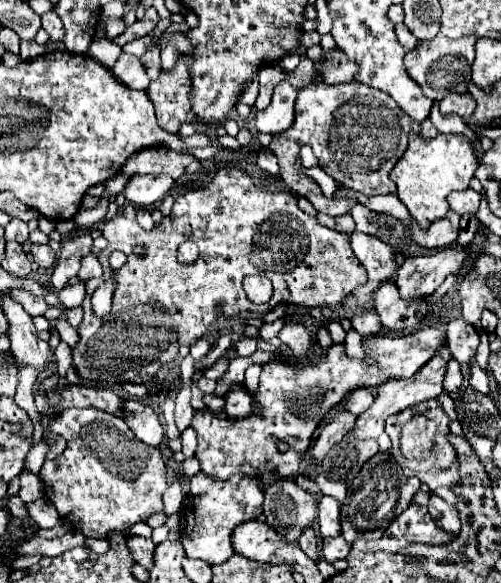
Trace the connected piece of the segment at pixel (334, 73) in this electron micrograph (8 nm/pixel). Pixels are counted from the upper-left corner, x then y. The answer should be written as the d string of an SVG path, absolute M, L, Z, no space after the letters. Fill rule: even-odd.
M335 49L331 53L325 53L323 61L319 65L319 77L327 85L353 81L355 73L357 73L357 63L347 59L339 49Z

